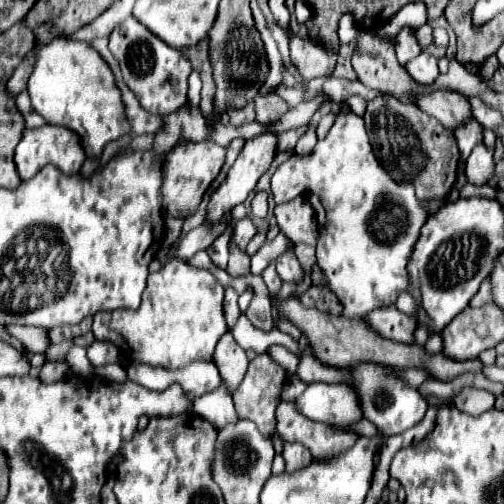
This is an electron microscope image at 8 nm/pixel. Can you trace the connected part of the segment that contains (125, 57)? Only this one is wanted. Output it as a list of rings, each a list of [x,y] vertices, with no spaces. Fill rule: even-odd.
[[[127,18],[119,26],[115,26],[109,50],[121,66],[125,84],[137,94],[141,106],[153,114],[169,114],[187,102],[187,78],[191,74],[189,60],[171,46],[165,46],[161,38],[153,36],[153,32],[145,30],[137,18]]]

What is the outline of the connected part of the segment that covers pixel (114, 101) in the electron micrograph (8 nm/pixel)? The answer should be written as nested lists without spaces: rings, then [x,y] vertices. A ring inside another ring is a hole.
[[[53,38],[53,42],[47,44],[37,42],[35,50],[37,58],[27,80],[33,108],[49,124],[59,124],[75,130],[83,140],[87,156],[99,156],[107,142],[123,136],[129,130],[127,122],[123,122],[123,102],[113,72],[97,54],[97,50],[81,40]]]

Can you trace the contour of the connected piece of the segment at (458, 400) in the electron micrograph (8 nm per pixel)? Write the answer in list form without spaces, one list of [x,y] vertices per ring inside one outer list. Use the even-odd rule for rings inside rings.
[[[465,388],[465,392],[455,396],[455,402],[453,402],[455,408],[459,408],[469,416],[479,416],[485,410],[491,410],[493,404],[495,404],[495,396],[477,388]]]

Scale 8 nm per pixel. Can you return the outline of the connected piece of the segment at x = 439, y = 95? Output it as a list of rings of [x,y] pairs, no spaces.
[[[431,92],[417,98],[417,106],[427,112],[429,116],[435,116],[443,126],[455,130],[455,126],[465,124],[471,120],[471,104],[463,94],[455,92]]]

